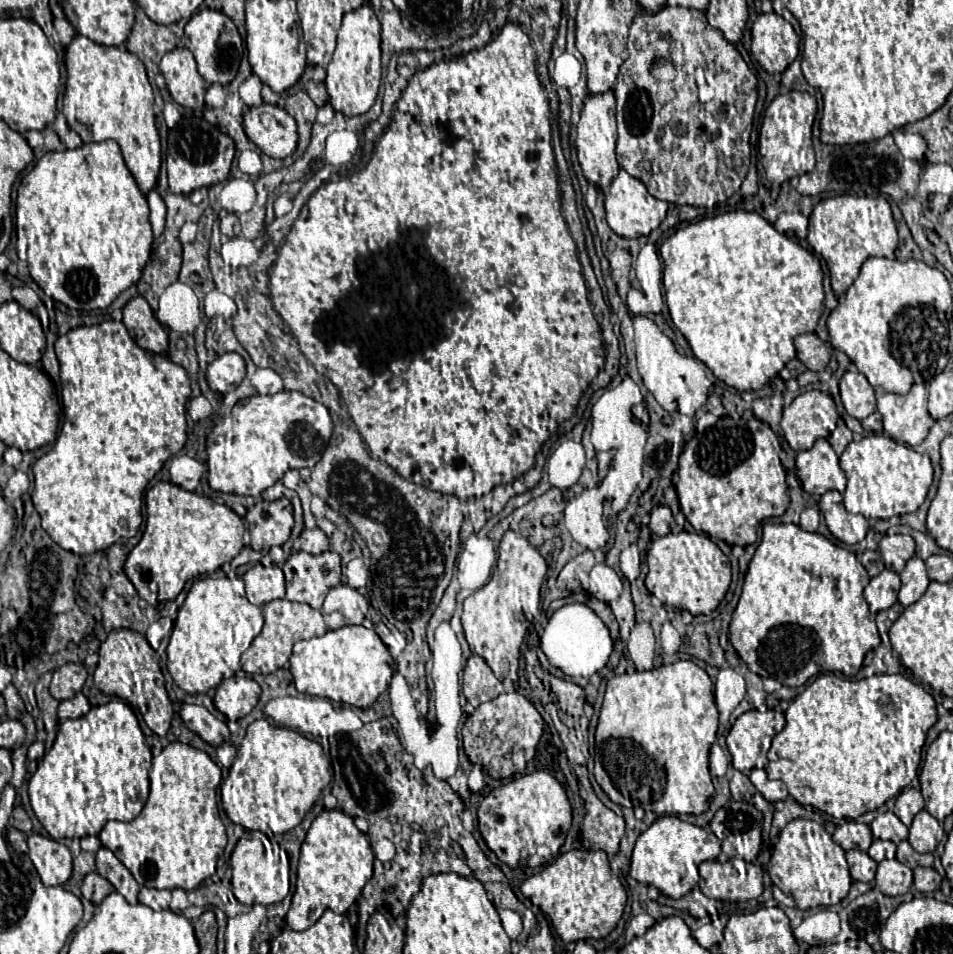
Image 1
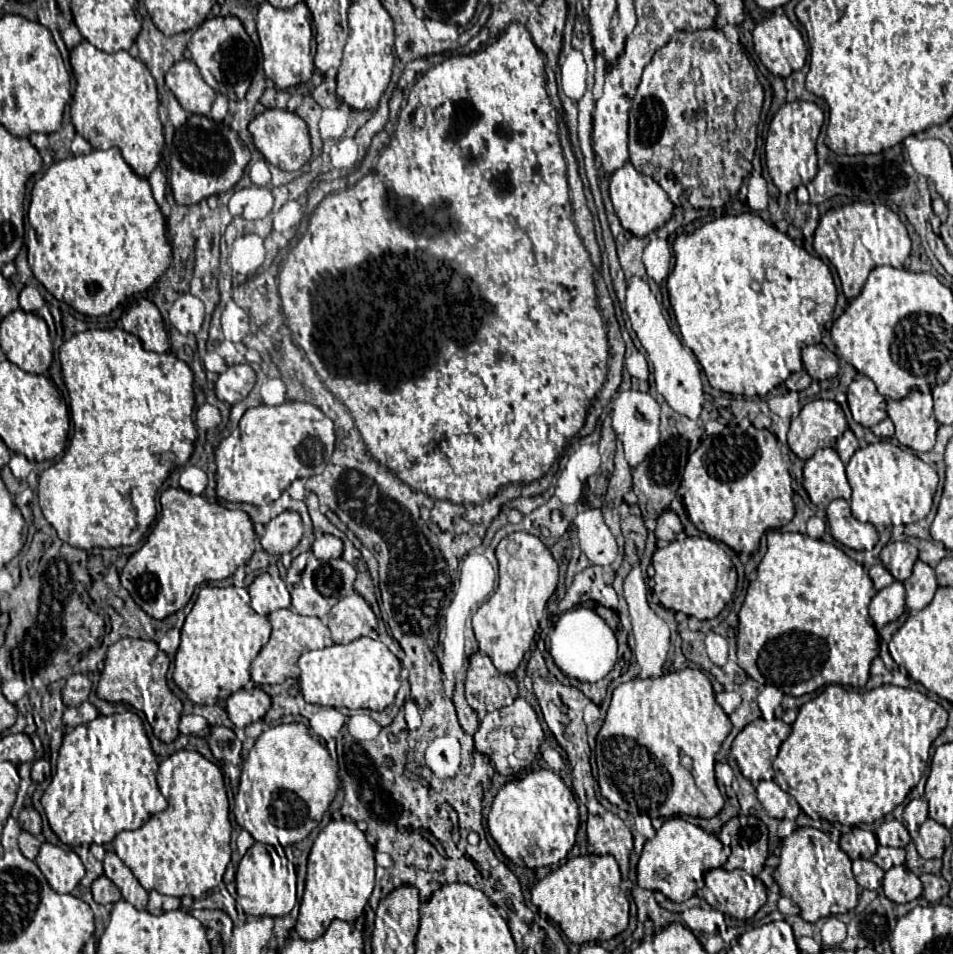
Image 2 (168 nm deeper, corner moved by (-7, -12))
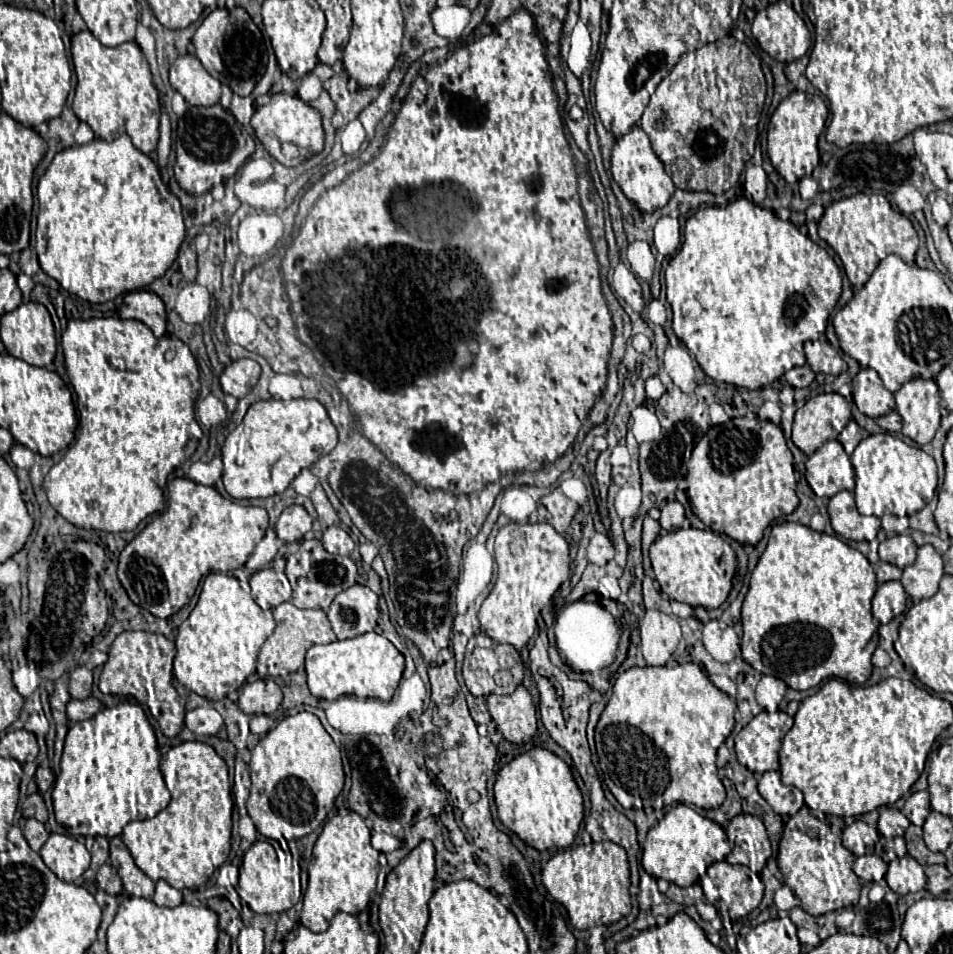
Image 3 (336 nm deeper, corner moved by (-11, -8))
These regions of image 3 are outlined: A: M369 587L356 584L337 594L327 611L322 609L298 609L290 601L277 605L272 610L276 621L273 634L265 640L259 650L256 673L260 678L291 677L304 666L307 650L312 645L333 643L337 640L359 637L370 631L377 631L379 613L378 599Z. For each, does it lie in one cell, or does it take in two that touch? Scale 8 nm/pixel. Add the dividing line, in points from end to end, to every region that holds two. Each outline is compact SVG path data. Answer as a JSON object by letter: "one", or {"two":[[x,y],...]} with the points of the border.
{"A":{"two":[[326,611],[326,617],[337,639]]}}

